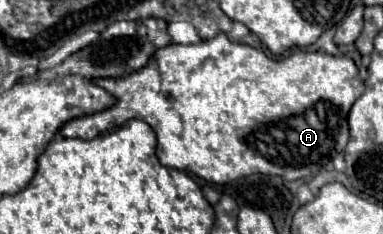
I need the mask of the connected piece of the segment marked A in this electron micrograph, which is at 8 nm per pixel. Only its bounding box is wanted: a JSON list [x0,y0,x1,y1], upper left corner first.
[60,34,366,184]

